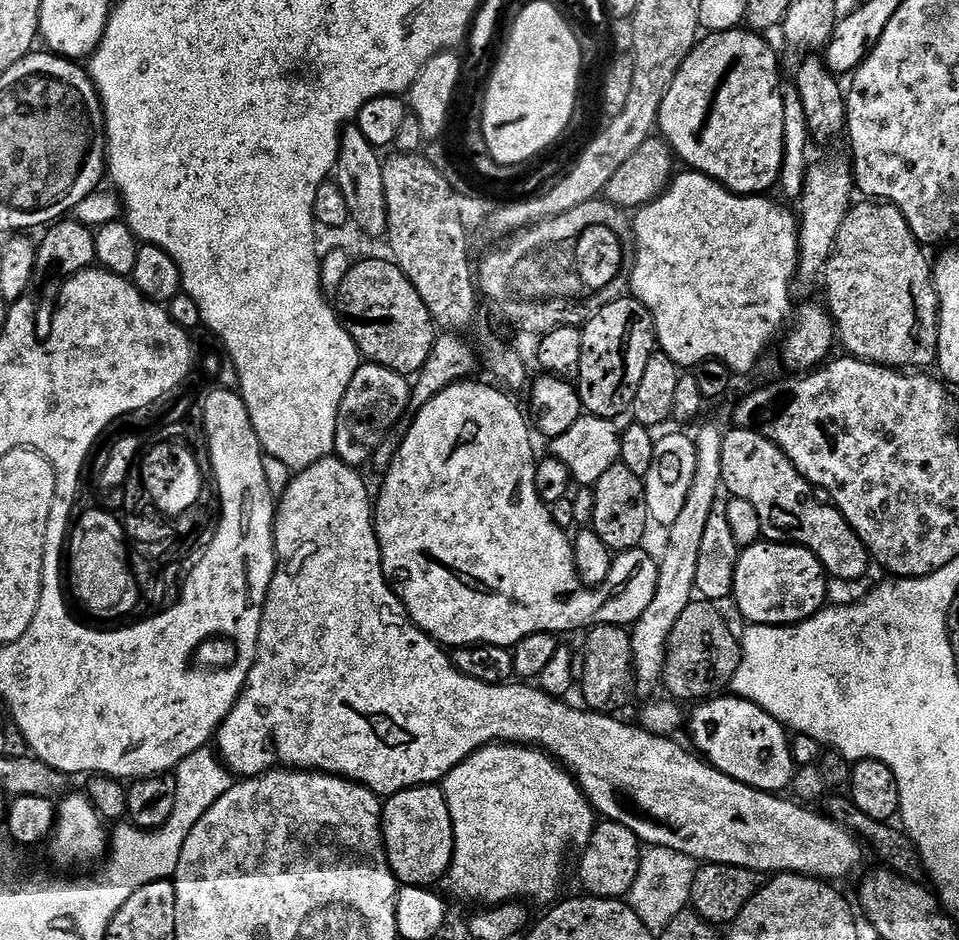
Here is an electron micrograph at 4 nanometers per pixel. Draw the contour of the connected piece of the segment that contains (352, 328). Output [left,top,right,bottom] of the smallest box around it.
[336,257,438,377]

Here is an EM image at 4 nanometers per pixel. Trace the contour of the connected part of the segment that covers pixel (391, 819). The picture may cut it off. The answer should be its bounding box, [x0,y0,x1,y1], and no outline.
[382,784,454,885]

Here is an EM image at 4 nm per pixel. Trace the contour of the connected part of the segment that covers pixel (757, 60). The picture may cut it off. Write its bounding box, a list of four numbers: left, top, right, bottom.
[658,30,784,196]

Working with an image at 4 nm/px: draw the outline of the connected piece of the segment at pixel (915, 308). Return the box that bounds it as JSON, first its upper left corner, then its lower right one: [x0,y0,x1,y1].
[822,203,940,370]

